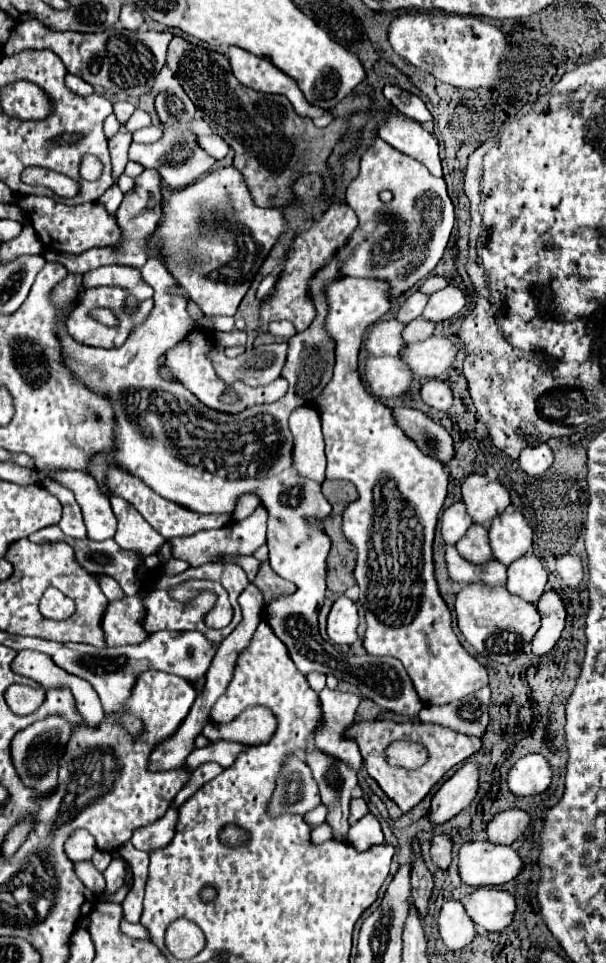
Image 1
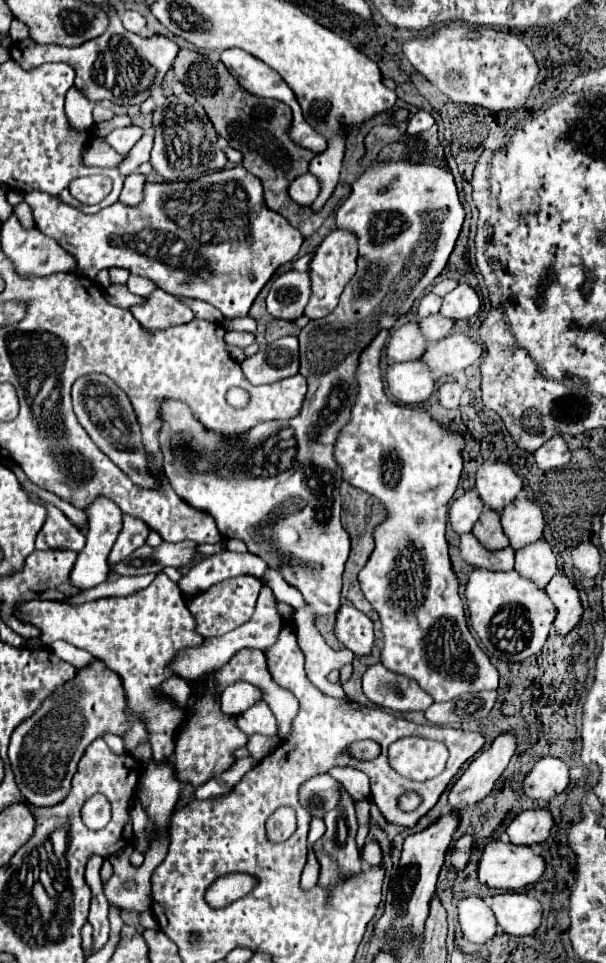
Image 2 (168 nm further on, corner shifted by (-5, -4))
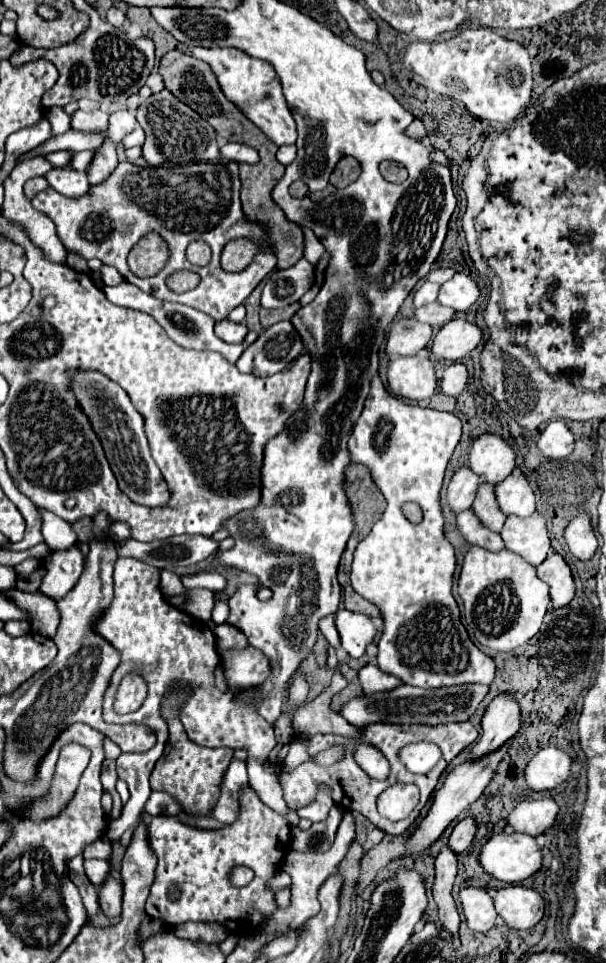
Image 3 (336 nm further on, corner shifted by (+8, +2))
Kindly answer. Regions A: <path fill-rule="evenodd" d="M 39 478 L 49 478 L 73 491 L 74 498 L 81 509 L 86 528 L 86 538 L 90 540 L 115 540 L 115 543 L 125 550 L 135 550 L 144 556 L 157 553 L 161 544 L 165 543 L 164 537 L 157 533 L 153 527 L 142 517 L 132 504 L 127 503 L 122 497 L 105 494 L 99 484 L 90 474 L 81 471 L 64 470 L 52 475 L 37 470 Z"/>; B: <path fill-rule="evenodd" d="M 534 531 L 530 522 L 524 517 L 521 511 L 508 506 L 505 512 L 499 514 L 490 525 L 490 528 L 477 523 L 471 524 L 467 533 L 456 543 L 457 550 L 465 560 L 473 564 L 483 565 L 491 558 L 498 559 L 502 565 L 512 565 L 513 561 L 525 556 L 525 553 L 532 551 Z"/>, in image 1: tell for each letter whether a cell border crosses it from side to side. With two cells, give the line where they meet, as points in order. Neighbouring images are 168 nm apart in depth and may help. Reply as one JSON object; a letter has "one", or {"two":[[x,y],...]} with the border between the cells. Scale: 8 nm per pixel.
{"A":{"two":[[110,496],[109,504],[116,519],[113,537]]},"B":{"two":[[489,528],[487,535],[493,557]]}}

